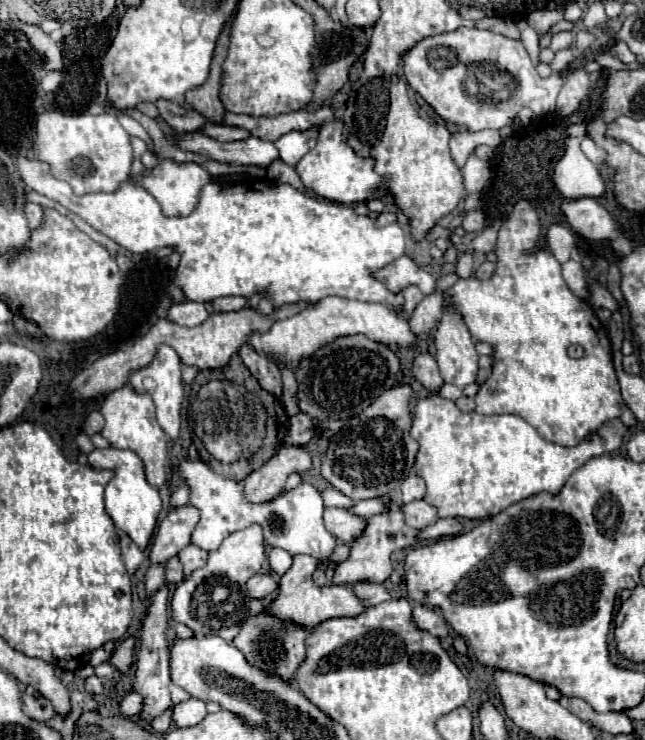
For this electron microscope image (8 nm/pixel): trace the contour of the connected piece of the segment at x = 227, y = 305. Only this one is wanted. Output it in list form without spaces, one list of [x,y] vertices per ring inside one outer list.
[[[224,296],[224,298],[214,298],[204,306],[208,312],[234,312],[238,308],[244,308],[246,302],[248,302],[246,296]]]

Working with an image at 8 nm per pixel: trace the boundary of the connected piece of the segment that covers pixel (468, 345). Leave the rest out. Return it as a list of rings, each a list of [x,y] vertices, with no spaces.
[[[446,308],[434,336],[436,360],[444,382],[464,388],[476,382],[478,352],[470,332],[454,308]]]

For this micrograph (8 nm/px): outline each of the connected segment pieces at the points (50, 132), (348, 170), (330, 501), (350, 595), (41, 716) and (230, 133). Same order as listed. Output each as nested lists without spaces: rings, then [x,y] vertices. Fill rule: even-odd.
[[[48,110],[38,116],[34,150],[38,160],[46,160],[54,168],[54,176],[66,180],[76,194],[114,192],[122,180],[128,180],[134,160],[130,134],[120,126],[114,112],[70,116]]]
[[[340,120],[326,122],[316,148],[312,148],[296,166],[296,172],[300,174],[306,188],[310,188],[316,196],[340,204],[356,204],[368,200],[380,186],[382,178],[374,172],[374,160],[372,158],[358,158],[352,148],[346,144],[344,128]]]
[[[326,488],[322,492],[322,498],[324,498],[326,506],[336,506],[336,508],[346,508],[346,510],[350,510],[354,506],[354,500],[350,500],[342,492],[338,492],[336,488]]]
[[[296,554],[294,556],[294,564],[290,566],[290,570],[282,576],[280,580],[280,594],[278,598],[266,608],[266,612],[274,614],[274,616],[282,616],[282,620],[294,620],[296,624],[302,624],[304,628],[314,628],[318,624],[322,624],[324,620],[330,618],[340,618],[340,616],[348,616],[354,618],[358,614],[362,614],[366,610],[364,602],[346,586],[318,586],[312,582],[312,574],[318,566],[318,560],[314,560],[312,556],[306,554]]]
[[[22,694],[22,710],[36,722],[48,722],[54,716],[54,706],[44,696]]]
[[[204,124],[200,128],[202,134],[214,138],[214,140],[220,140],[220,142],[232,142],[232,140],[242,140],[246,136],[250,136],[248,130],[244,128],[236,128],[236,126],[216,126],[216,124]]]

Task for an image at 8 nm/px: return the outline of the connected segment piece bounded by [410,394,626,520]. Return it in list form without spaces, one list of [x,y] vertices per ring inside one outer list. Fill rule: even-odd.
[[[430,394],[422,398],[414,410],[410,436],[420,444],[414,468],[426,482],[426,500],[440,508],[440,516],[478,520],[494,516],[526,496],[560,492],[570,474],[586,464],[586,460],[618,450],[626,436],[626,426],[620,418],[608,420],[578,446],[566,448],[546,442],[520,416],[462,412],[452,400]]]

